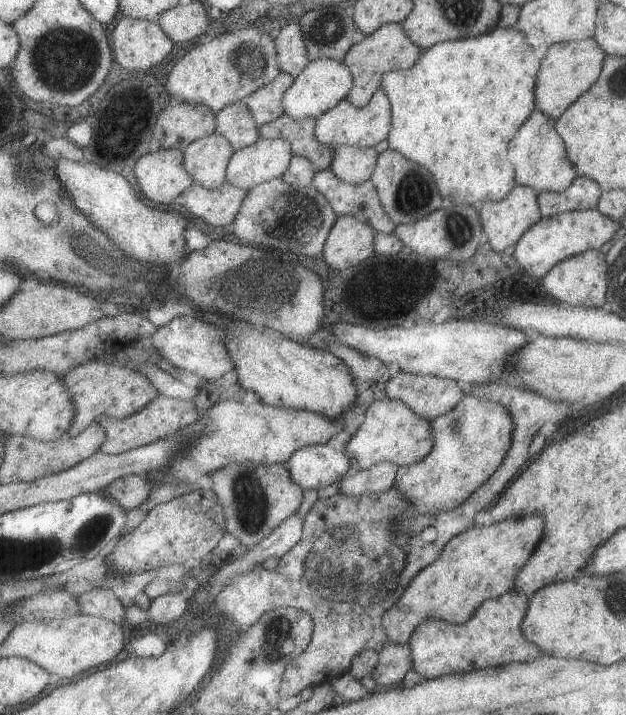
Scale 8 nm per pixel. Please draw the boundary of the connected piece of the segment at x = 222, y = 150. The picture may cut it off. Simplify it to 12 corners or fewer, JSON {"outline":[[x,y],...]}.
{"outline":[[217,132],[184,150],[185,168],[221,188],[236,150]]}

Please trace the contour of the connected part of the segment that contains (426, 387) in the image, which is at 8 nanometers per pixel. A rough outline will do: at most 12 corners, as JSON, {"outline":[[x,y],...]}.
{"outline":[[404,370],[387,398],[430,421],[464,396],[454,380]]}

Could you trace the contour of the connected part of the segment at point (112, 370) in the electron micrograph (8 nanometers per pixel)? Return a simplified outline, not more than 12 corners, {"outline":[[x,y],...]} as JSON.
{"outline":[[91,360],[63,378],[77,414],[123,420],[159,395],[139,371]]}

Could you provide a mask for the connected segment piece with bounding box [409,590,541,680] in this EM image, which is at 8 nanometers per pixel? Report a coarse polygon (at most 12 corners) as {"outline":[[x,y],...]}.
{"outline":[[509,590],[467,622],[429,618],[409,646],[426,680],[531,662],[528,597]]}

